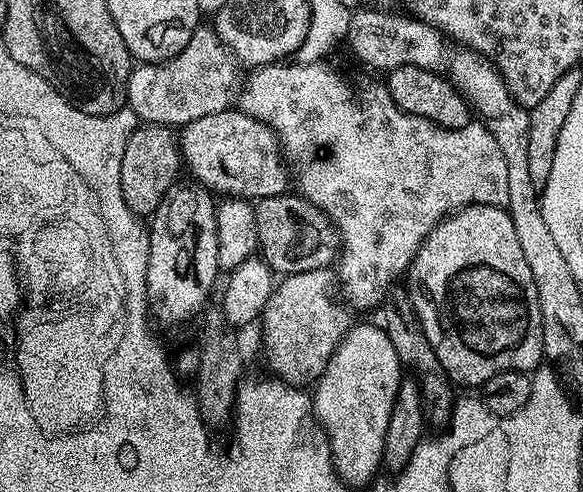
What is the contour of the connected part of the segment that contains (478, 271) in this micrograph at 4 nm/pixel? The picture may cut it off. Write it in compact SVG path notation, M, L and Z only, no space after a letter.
M474 203L472 207L463 207L460 211L446 215L423 241L423 245L409 263L408 279L407 294L423 325L423 333L427 333L427 341L431 341L431 349L435 353L435 357L439 357L442 371L454 384L462 383L465 387L480 389L487 381L491 381L491 377L495 377L495 373L504 371L529 373L542 366L545 350L543 349L543 325L539 313L539 297L535 293L535 277L531 277L531 269L527 266L527 261L523 257L523 249L519 245L519 237L515 234L515 225L511 225L511 217L505 208Z

